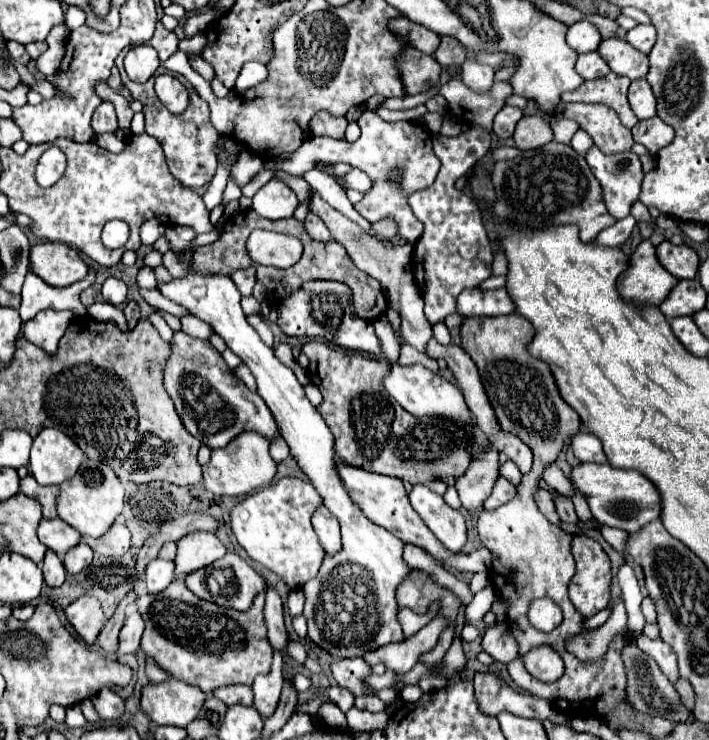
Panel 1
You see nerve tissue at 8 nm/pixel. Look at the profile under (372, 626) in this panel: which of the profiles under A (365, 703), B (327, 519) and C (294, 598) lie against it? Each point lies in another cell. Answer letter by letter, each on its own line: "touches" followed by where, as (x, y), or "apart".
A: apart
B: touches (338, 529)
C: touches (305, 600)

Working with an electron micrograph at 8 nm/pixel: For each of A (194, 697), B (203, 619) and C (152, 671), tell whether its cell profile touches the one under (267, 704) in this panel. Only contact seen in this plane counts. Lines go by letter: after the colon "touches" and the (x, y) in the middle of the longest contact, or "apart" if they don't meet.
A: apart
B: touches (269, 670)
C: apart

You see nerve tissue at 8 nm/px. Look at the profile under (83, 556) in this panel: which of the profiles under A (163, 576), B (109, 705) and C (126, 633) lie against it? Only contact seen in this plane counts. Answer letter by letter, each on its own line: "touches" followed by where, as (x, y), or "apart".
A: apart
B: apart
C: apart

